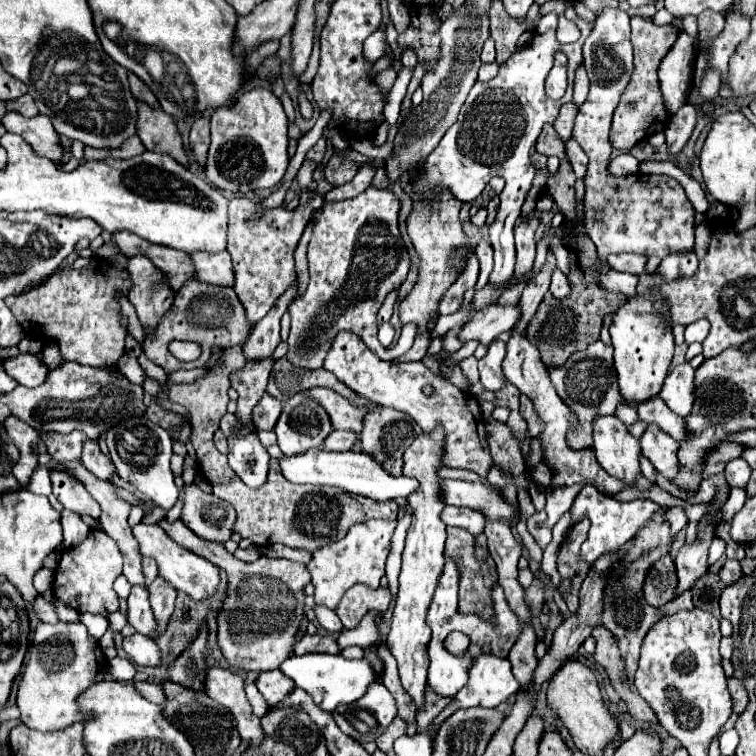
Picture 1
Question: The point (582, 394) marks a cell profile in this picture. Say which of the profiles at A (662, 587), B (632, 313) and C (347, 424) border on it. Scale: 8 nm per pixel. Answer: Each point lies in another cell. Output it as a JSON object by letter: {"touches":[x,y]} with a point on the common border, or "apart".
{"A":"apart","B":{"touches":[616,375]},"C":"apart"}

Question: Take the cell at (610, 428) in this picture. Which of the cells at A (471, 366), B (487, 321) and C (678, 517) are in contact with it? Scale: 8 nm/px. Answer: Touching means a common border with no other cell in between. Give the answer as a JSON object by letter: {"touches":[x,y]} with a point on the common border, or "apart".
{"A":"apart","B":"apart","C":"apart"}

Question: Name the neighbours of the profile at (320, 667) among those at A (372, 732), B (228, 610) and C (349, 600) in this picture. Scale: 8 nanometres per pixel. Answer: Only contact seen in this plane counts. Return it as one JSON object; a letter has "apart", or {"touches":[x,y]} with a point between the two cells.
{"A":{"touches":[358,698]},"B":{"touches":[284,660]},"C":"apart"}

